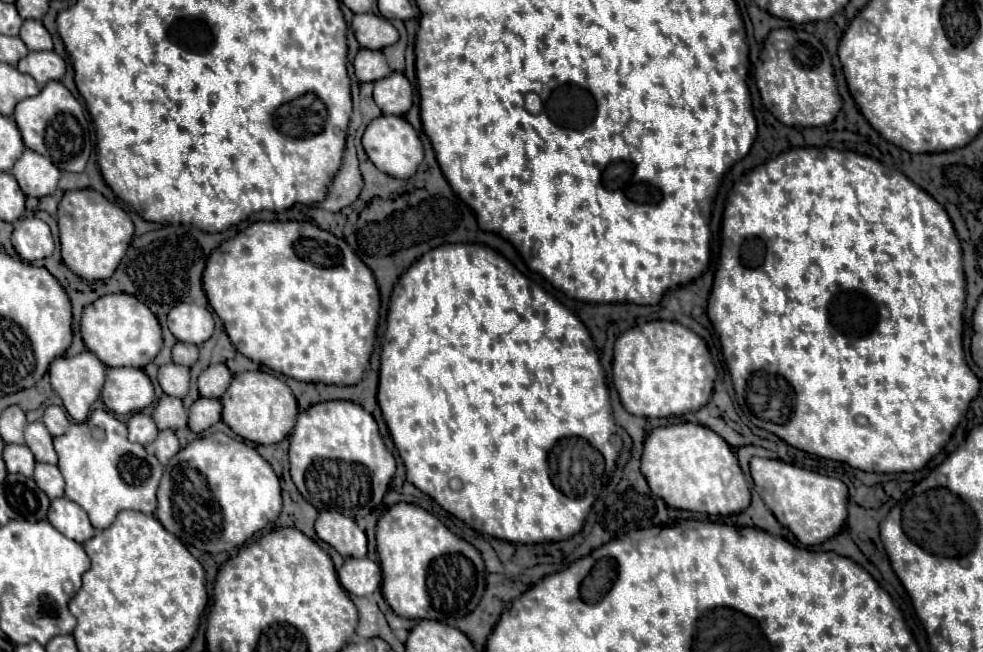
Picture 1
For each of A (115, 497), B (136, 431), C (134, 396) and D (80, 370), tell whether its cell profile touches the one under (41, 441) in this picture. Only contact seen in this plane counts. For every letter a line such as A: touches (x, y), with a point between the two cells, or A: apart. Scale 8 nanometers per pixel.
A: touches (55, 451)
B: apart
C: apart
D: apart

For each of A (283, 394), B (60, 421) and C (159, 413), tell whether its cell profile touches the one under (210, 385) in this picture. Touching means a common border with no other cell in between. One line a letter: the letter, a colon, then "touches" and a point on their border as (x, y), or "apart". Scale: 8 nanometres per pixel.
A: touches (227, 388)
B: apart
C: apart

